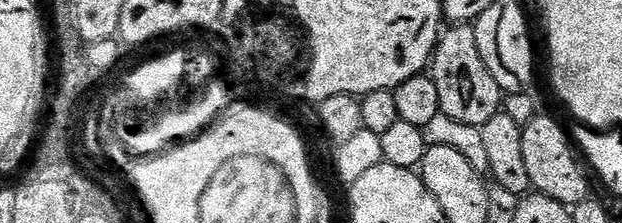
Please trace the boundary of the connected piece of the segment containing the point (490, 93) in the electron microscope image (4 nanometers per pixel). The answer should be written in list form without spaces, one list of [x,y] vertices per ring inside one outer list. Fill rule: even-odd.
[[[451,25],[440,34],[429,62],[429,76],[437,87],[441,114],[453,121],[481,128],[504,106],[505,92],[493,81],[493,73],[489,73],[481,49],[477,49],[474,26]]]

